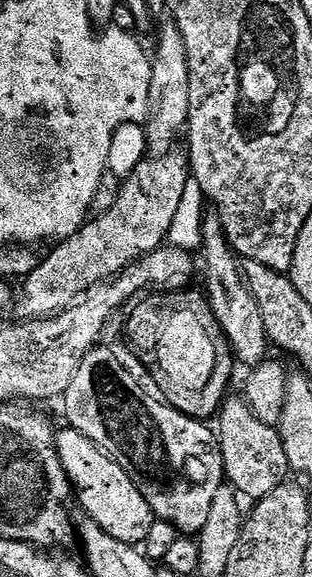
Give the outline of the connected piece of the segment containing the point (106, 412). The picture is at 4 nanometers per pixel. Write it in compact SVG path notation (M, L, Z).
M104 346L92 348L83 358L83 362L79 362L79 370L75 370L75 374L71 378L71 382L67 386L67 390L63 397L63 403L65 403L65 416L69 419L66 420L68 427L79 430L79 434L91 438L91 442L95 442L102 452L106 452L116 464L123 466L123 470L127 470L127 474L135 482L139 494L143 494L143 498L147 498L147 506L151 506L154 517L156 517L158 521L169 523L181 534L198 534L207 523L207 517L210 515L211 504L215 499L215 494L217 494L219 488L226 483L223 454L221 453L218 437L215 435L214 429L210 427L210 425L210 429L205 425L208 423L202 422L200 419L186 414L181 408L169 407L168 404L158 399L148 387L146 388L147 389L145 389L127 369L121 368L120 358L117 357L111 349L104 348Z

